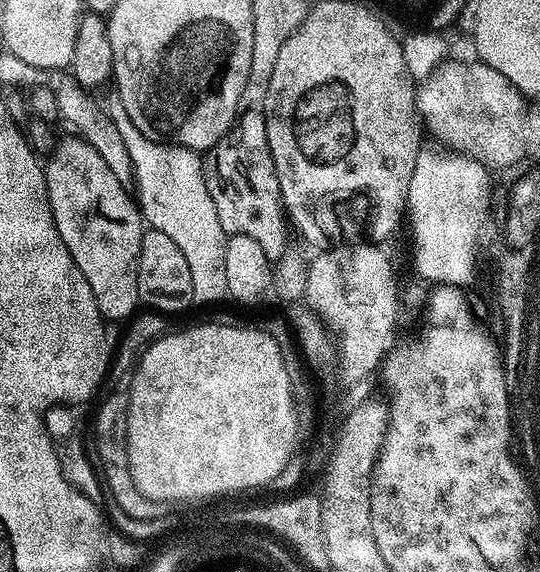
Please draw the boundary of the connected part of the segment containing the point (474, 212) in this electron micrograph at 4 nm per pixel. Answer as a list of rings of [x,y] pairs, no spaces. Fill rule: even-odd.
[[[421,150],[418,154],[418,162],[414,166],[414,178],[410,178],[408,187],[408,206],[406,209],[406,224],[412,227],[412,260],[416,263],[416,270],[424,280],[429,280],[429,285],[455,284],[457,286],[467,285],[467,280],[472,276],[472,267],[476,264],[476,239],[480,236],[480,211],[484,208],[484,195],[488,188],[484,185],[485,167],[473,160],[471,156],[465,156],[451,150],[439,150],[440,152],[428,152]]]

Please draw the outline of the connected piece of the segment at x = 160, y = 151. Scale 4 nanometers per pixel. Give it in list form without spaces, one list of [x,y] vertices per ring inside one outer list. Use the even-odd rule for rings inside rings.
[[[118,102],[113,103],[110,108],[110,115],[113,122],[118,126],[118,134],[122,134],[122,142],[126,142],[126,154],[130,154],[130,162],[132,163],[132,175],[134,177],[134,199],[140,209],[140,214],[144,218],[144,223],[148,228],[154,230],[162,230],[162,234],[166,234],[178,246],[178,250],[182,250],[182,255],[186,257],[186,263],[190,265],[190,278],[194,289],[194,301],[199,304],[216,304],[220,299],[228,296],[228,287],[226,286],[226,246],[228,245],[228,233],[222,230],[222,222],[218,222],[218,210],[214,210],[214,202],[210,198],[210,190],[206,190],[206,178],[204,177],[204,165],[201,157],[190,151],[188,148],[180,148],[176,144],[159,144],[150,138],[146,138],[146,134],[142,134],[138,130],[138,126],[134,126],[134,122],[130,122],[130,114],[126,114],[126,110]]]

